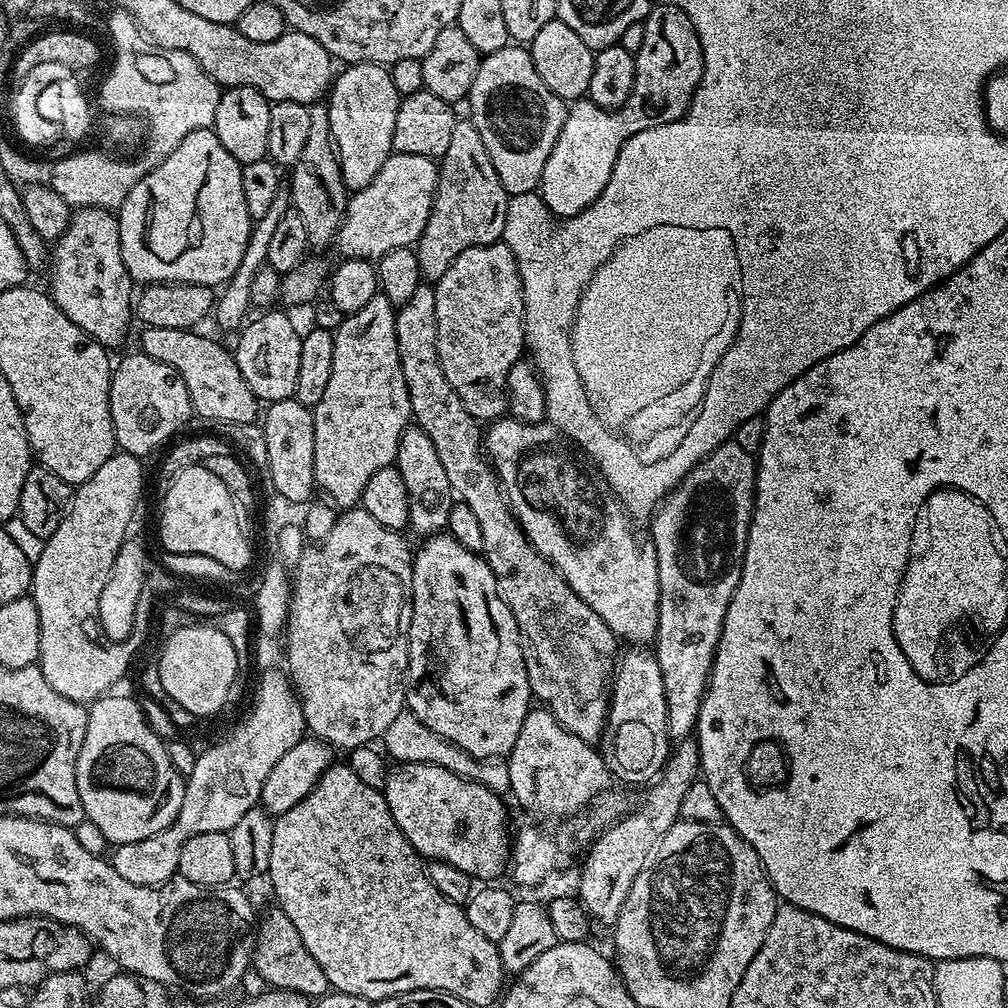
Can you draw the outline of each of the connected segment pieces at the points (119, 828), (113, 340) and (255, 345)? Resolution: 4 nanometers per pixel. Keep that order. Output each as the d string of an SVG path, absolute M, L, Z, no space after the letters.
M109 694L100 696L97 700L91 701L88 708L88 725L86 726L86 738L82 742L82 750L78 754L78 766L76 767L76 777L78 778L78 798L82 798L82 806L84 807L85 817L94 822L94 826L98 826L98 830L102 830L102 834L106 834L109 845L129 844L130 842L142 842L142 838L150 838L154 834L158 834L162 830L166 830L174 822L174 818L178 818L178 810L182 810L182 798L184 797L185 777L178 774L178 770L174 770L174 766L170 762L170 754L168 753L168 745L154 729L148 725L148 720L144 717L144 712L140 709L138 699L133 697L114 697Z
M77 208L66 230L54 242L50 252L52 268L52 301L88 336L92 336L102 347L115 350L128 332L128 323L134 320L134 281L122 262L120 245L120 221L106 208Z
M268 310L257 315L260 316L257 320L249 319L235 337L237 340L234 355L238 362L238 370L242 370L242 378L246 378L250 390L260 402L291 400L295 397L298 386L302 332L292 325L292 320L286 313L276 311Z

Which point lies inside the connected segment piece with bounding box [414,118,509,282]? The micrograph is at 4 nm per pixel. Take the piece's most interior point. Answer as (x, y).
(469, 209)

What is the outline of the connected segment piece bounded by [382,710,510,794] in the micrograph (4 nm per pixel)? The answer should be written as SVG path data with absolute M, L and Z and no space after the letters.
M402 711L398 714L398 718L394 718L394 722L390 722L390 726L384 731L382 744L387 755L393 761L396 759L396 762L400 764L437 764L462 778L486 786L492 792L504 794L510 789L510 770L507 763L501 762L499 759L476 760L450 741L434 734L434 730L422 726L422 722L418 722L418 718L413 712Z

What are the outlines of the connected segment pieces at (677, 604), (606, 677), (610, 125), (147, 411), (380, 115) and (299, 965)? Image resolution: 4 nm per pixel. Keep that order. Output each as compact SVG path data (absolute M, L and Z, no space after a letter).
M734 442L718 445L715 450L708 453L708 457L697 462L684 475L684 479L660 501L650 520L650 523L652 523L652 540L650 540L650 544L651 547L656 549L656 557L658 558L658 582L660 583L660 609L658 610L658 630L656 631L656 639L654 641L654 655L658 666L662 670L662 686L666 694L668 738L672 742L687 740L693 735L696 719L704 701L704 692L708 689L708 676L712 672L712 663L716 657L716 647L722 634L726 610L730 606L730 598L740 581L742 566L744 565L746 538L748 537L750 522L752 521L752 508L756 505L756 462L757 457L753 453L742 450L742 446L738 446Z
M422 282L418 290L414 290L410 302L398 309L396 314L396 337L398 338L398 358L402 358L402 374L406 378L406 390L410 394L412 420L415 427L423 430L434 442L434 450L438 450L438 458L442 458L442 470L446 470L446 478L450 478L453 493L458 494L463 503L474 510L478 522L482 526L482 553L488 561L490 570L496 579L500 596L510 606L516 624L520 628L520 645L524 655L524 665L528 681L532 687L533 697L541 705L570 730L570 734L578 734L587 744L595 745L604 735L604 723L608 721L608 702L610 699L610 681L614 676L614 657L617 655L618 638L594 614L594 610L574 590L554 565L526 538L520 529L520 521L508 505L508 498L500 486L500 477L496 475L491 463L482 451L481 425L462 406L462 398L454 394L454 386L446 382L446 374L442 374L442 366L438 358L438 322L436 321L436 290Z
M666 2L657 3L645 18L646 34L642 38L642 50L636 57L634 90L620 108L599 108L587 98L571 101L562 122L558 142L542 166L542 178L538 189L546 206L558 217L573 216L586 210L606 190L614 162L620 153L620 145L650 126L666 126L688 112L692 96L704 73L704 55L698 42L698 34L690 18L678 6Z
M139 350L133 352L133 356L122 357L120 364L118 360L112 369L110 418L117 449L147 458L159 444L167 445L173 439L171 436L188 419L193 419L194 413L186 382L182 382L180 375L166 362L158 362Z
M349 64L343 70L341 76L339 73L333 79L326 103L344 185L355 190L370 186L374 174L382 170L386 158L392 155L394 118L398 118L402 97L398 90L394 90L392 73L385 65Z
M272 906L261 920L259 917L254 932L251 967L268 983L265 985L273 989L284 988L287 992L298 992L309 998L326 996L330 991L322 966L318 966L318 961L310 954L310 950L306 950L298 930L294 930L294 922L290 922L290 918L286 918L278 906Z

